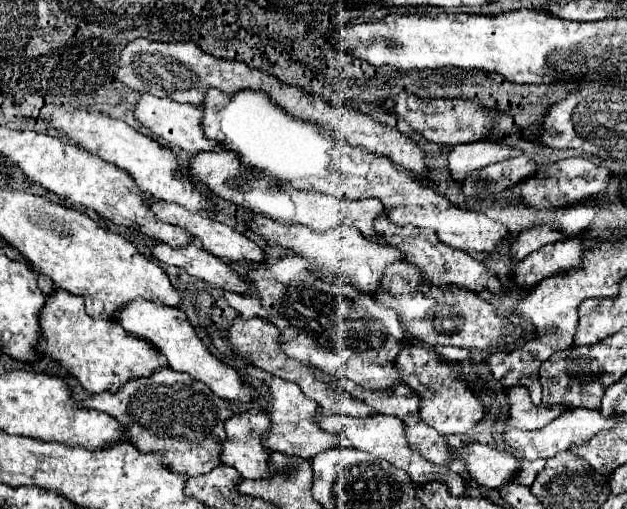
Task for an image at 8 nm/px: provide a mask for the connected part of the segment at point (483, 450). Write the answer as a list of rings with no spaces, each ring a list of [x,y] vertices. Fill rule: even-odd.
[[[466,444],[462,448],[452,448],[452,452],[464,458],[470,478],[488,488],[500,488],[508,484],[520,468],[520,460],[514,454],[482,444]]]

